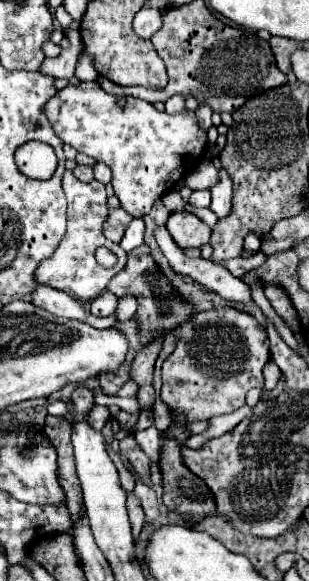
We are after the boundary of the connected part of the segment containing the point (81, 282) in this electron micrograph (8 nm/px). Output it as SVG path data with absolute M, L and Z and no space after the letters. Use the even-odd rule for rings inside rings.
M66 170L62 179L62 188L68 198L68 230L66 230L66 236L62 238L62 242L58 244L56 252L52 254L52 258L40 262L40 266L36 268L36 282L42 286L50 286L50 288L62 290L66 294L72 294L82 302L94 300L96 296L100 296L104 292L110 278L126 266L126 252L120 250L118 244L104 238L102 226L104 226L104 218L108 216L105 185L98 180L92 180L86 184L86 182L78 180L72 172ZM98 246L108 246L118 256L118 262L110 270L102 268L96 262L94 250Z

